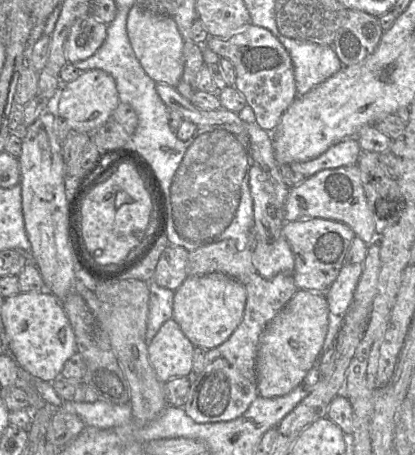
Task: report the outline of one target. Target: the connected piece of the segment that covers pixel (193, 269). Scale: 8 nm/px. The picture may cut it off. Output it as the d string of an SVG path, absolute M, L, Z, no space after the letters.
M231 239L222 240L189 251L188 276L220 272L241 284L257 274L252 262L252 247L239 250Z

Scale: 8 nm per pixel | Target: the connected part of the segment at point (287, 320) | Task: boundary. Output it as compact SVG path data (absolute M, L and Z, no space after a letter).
M298 289L282 311L267 325L258 346L256 371L259 396L281 397L297 387L317 359L328 329L328 303L323 293Z

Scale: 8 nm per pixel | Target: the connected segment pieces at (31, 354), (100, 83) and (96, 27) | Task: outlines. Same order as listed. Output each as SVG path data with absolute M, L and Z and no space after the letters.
M20 292L7 297L1 318L8 352L21 369L42 381L53 382L61 376L67 360L77 352L75 334L62 303L51 292Z
M101 69L84 71L80 76L68 83L61 83L58 88L57 116L62 119L71 131L94 133L101 125L107 122L115 108L120 103L117 86L114 78Z
M88 13L78 18L69 31L65 44L68 62L74 64L91 57L104 43L107 25Z

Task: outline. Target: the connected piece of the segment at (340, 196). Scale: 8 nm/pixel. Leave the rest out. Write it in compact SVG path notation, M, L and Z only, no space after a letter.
M357 164L321 170L291 187L284 204L284 218L286 222L310 218L339 221L349 226L355 237L362 239L367 245L379 241Z

